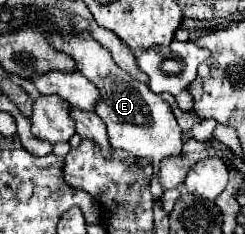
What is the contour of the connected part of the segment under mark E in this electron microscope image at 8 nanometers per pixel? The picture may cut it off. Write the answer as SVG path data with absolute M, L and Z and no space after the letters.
M50 33L50 43L70 55L76 61L76 71L82 73L86 79L90 79L98 91L100 101L96 103L98 117L106 123L108 141L116 149L124 149L128 153L134 153L140 159L152 159L154 175L150 179L150 192L154 198L161 198L164 191L158 181L158 163L164 157L176 155L182 149L182 129L176 123L176 117L170 109L170 105L156 93L152 93L142 81L134 79L126 71L122 71L110 57L110 51L102 47L90 33L74 33L74 35L60 35Z

